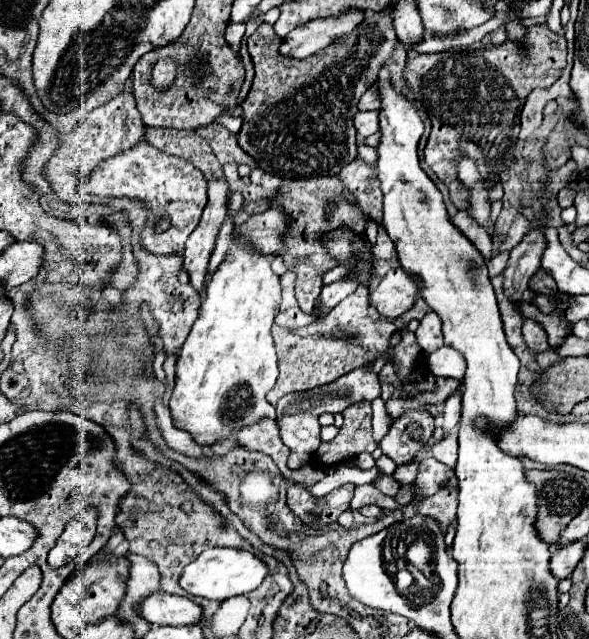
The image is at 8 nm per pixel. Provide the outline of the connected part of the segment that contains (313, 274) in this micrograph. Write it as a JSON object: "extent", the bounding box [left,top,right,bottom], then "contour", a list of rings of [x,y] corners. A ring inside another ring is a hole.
{"extent":[269,177,367,313],"contour":[[[319,177],[309,181],[287,181],[283,187],[279,187],[277,195],[269,199],[269,207],[281,207],[289,217],[289,229],[287,229],[287,247],[279,251],[277,255],[283,257],[289,271],[295,271],[295,299],[303,313],[311,313],[315,299],[321,293],[323,287],[323,273],[333,269],[337,261],[327,253],[325,247],[319,245],[319,239],[335,229],[347,227],[355,235],[365,235],[367,229],[367,215],[359,211],[357,199],[353,195],[343,193],[343,185],[335,177]],[[329,199],[335,199],[337,207],[331,213],[331,217],[325,217],[325,205]]]}

